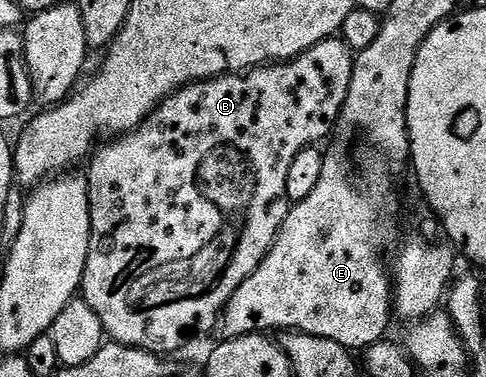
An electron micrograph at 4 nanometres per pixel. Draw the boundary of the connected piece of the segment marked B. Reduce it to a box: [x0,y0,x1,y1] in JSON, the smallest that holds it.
[80,36,355,355]

